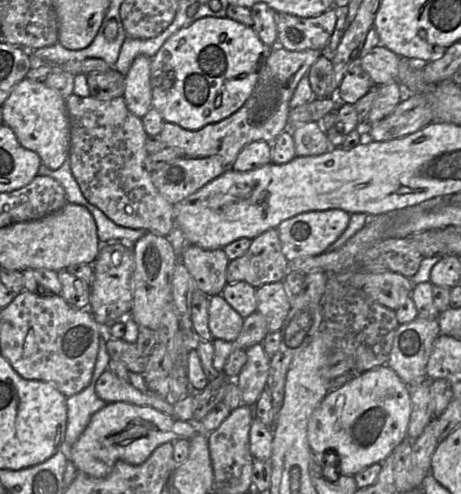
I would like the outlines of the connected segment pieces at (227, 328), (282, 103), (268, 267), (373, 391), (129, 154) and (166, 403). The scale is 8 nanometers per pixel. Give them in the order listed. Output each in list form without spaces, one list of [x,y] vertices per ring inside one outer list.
[[[222,295],[209,298],[208,325],[215,339],[234,341],[239,336],[244,318],[234,310]]]
[[[282,46],[271,48],[261,63],[254,89],[245,103],[221,121],[207,124],[198,130],[188,130],[171,122],[164,122],[160,136],[167,147],[179,148],[183,157],[222,157],[227,169],[231,168],[239,152],[253,141],[274,140],[288,128],[290,100],[303,76],[322,54],[319,50],[290,51]]]
[[[276,228],[269,229],[252,239],[247,252],[228,264],[228,284],[247,282],[254,288],[283,281],[288,273],[288,263],[282,252]]]
[[[382,365],[328,392],[308,423],[310,448],[325,455],[324,468],[333,476],[355,476],[367,466],[383,462],[407,437],[411,412],[409,386],[390,367]]]
[[[72,93],[66,99],[66,108],[70,123],[70,167],[84,197],[119,226],[166,237],[173,227],[174,205],[157,190],[152,174],[145,168],[149,155],[146,150],[148,134],[142,119],[127,108],[123,97],[98,100],[92,96],[81,97]]]
[[[109,370],[101,374],[95,385],[95,393],[106,403],[128,402],[138,406],[152,407],[166,415],[173,415],[172,399],[164,399],[154,392],[142,392],[129,382],[120,380]]]

